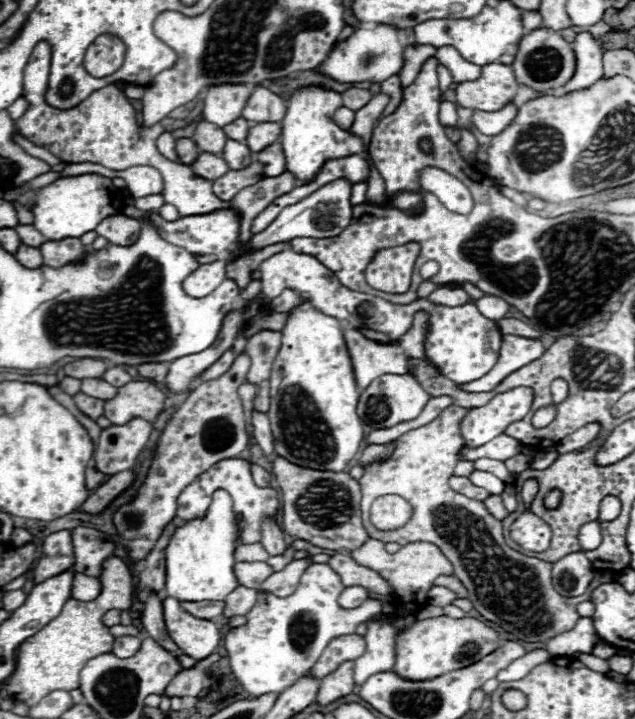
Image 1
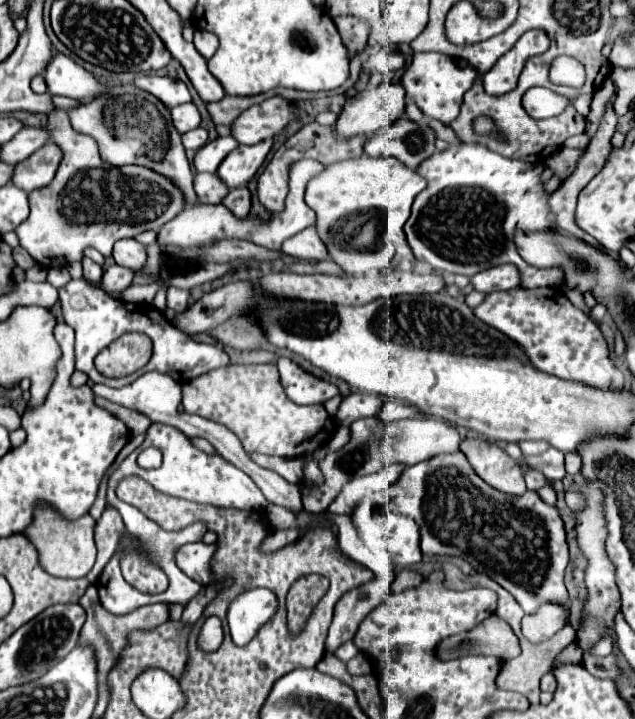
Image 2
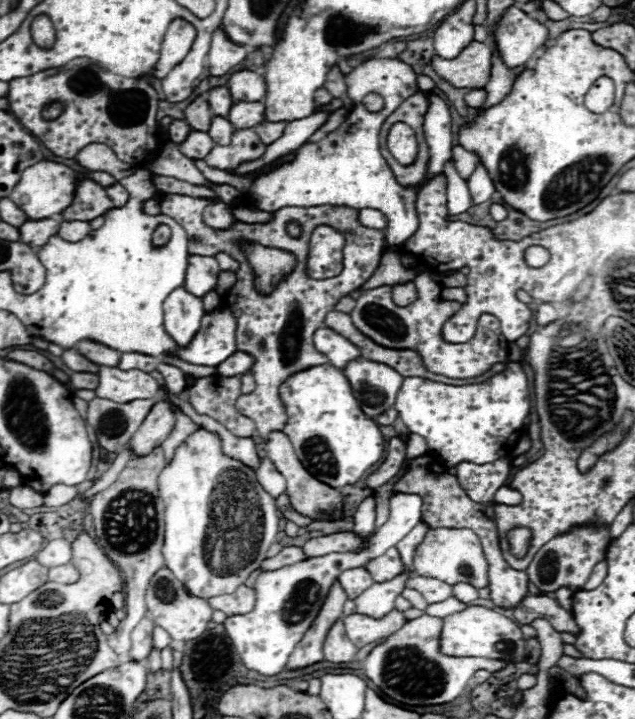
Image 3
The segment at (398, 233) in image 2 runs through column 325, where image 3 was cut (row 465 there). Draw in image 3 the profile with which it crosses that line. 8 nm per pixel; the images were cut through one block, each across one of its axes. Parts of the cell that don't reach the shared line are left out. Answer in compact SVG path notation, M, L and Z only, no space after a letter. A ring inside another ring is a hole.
M200 428L188 436L188 440L178 446L174 460L160 472L158 490L166 506L162 546L164 568L170 568L170 572L174 572L174 576L192 596L212 598L232 594L238 586L244 584L252 570L260 568L260 564L266 560L270 544L276 542L280 518L274 498L270 498L270 494L258 484L256 474L250 468L222 454L222 442L218 434Z

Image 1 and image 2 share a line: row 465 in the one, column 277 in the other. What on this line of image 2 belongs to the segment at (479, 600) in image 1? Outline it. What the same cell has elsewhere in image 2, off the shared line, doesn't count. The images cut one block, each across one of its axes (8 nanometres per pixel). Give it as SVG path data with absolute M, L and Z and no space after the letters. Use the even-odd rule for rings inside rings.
M252 364L216 368L182 386L182 406L188 414L198 414L230 428L242 442L248 454L268 454L298 458L314 452L334 434L334 418L328 416L322 404L298 406L282 392L280 376L274 364ZM220 382L220 394L218 394Z

